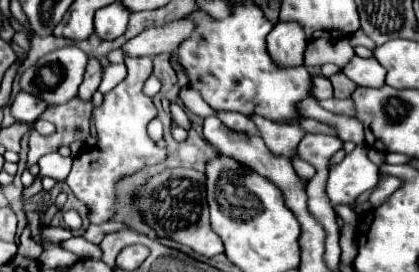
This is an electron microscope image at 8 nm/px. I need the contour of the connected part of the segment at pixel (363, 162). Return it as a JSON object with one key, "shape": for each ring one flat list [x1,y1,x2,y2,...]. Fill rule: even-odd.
{"shape":[[358,144,344,160,330,168,326,194,332,206,352,204,362,192,368,192,378,182,378,166,366,156,368,146]]}

